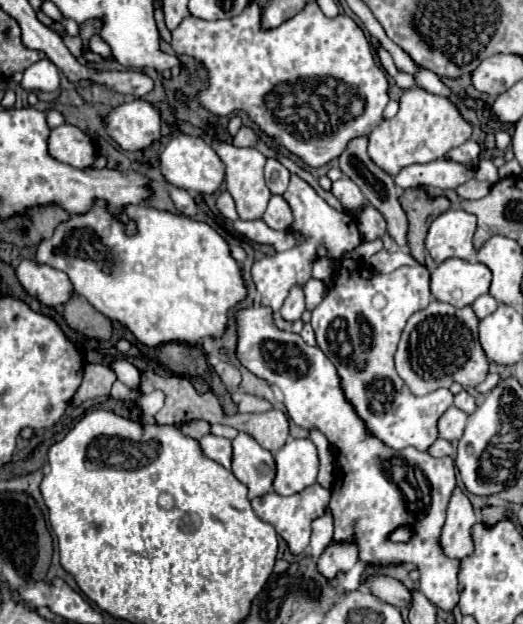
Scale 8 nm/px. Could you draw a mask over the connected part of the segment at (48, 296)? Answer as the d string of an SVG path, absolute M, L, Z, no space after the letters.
M35 259L21 261L17 267L17 277L29 295L49 307L61 307L73 291L73 285L63 271L41 265Z

